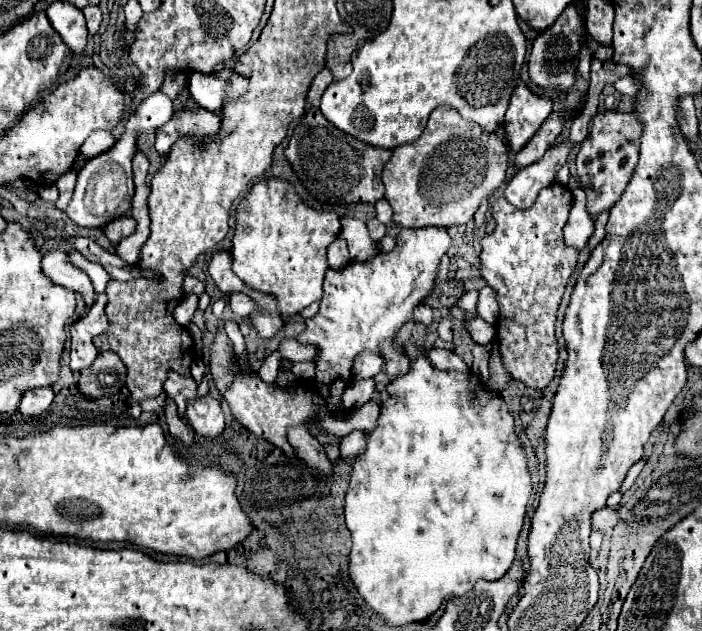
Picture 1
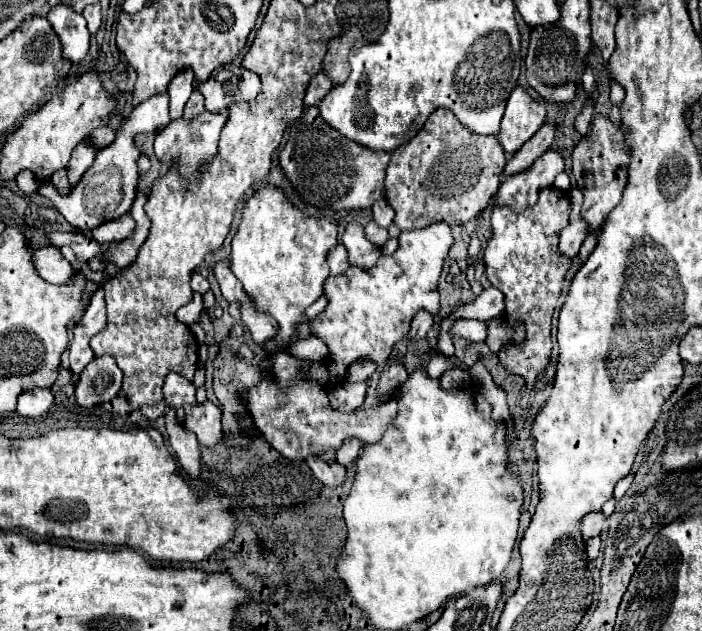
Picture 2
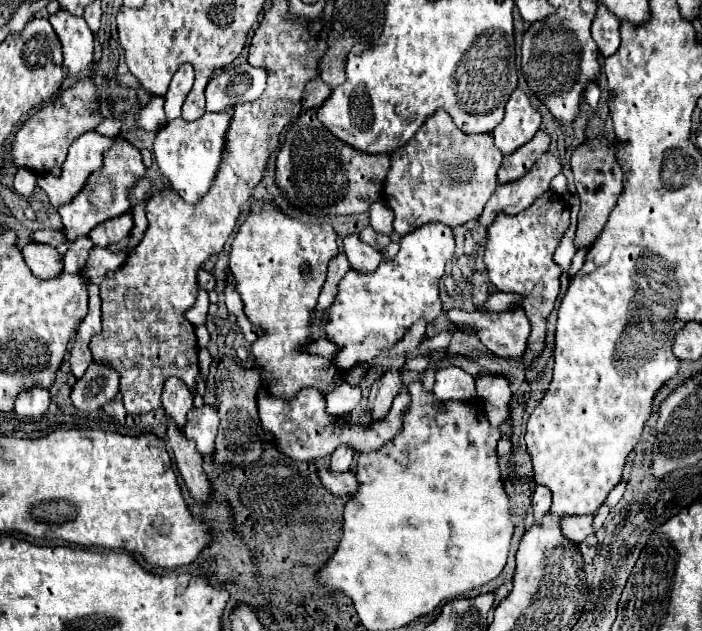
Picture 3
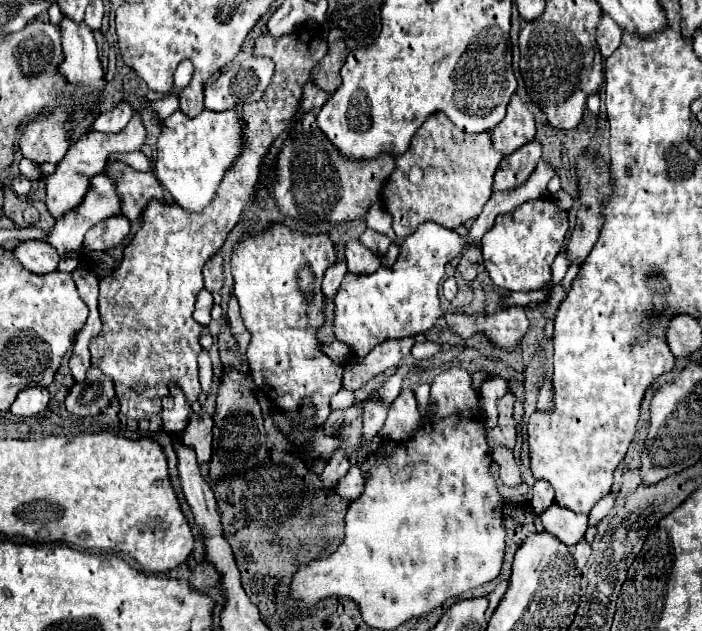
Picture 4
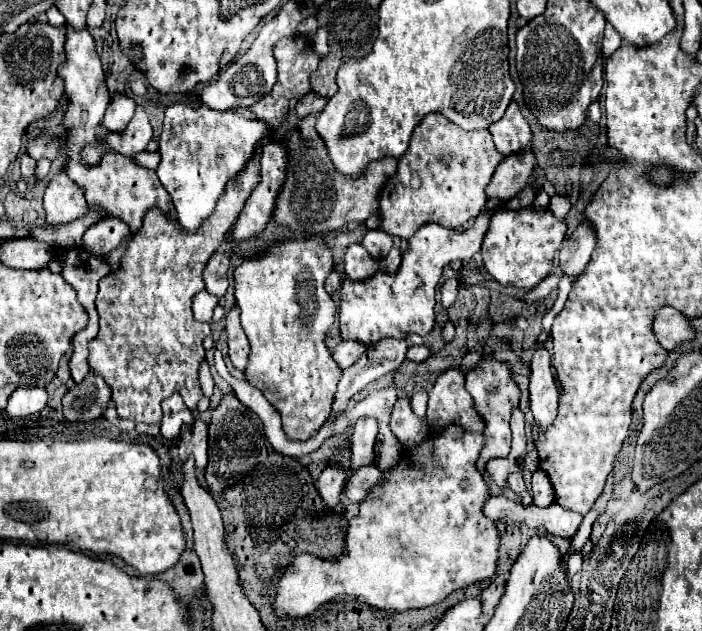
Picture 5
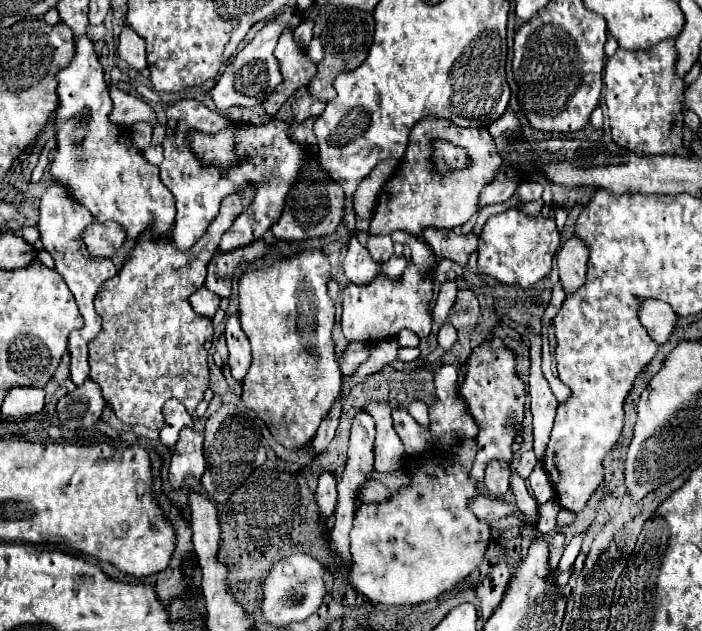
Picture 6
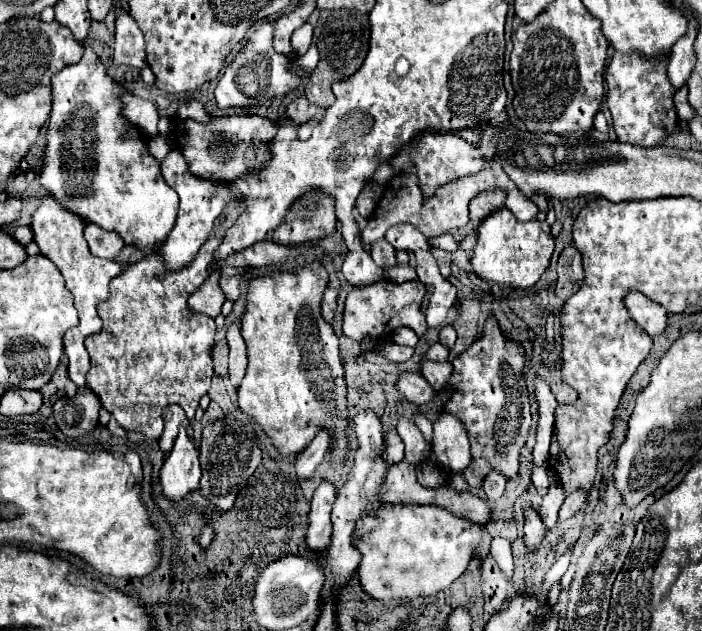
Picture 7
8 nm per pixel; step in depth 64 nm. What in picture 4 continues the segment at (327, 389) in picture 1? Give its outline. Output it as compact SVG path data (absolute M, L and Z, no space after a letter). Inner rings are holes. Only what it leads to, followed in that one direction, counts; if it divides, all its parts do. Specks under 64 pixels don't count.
M538 162L536 170L530 178L510 192L494 192L492 198L486 202L482 214L474 220L474 226L466 236L456 234L436 222L422 224L412 236L408 236L400 246L398 262L394 266L380 266L374 274L368 276L354 276L346 274L336 302L336 318L334 318L334 334L336 340L348 344L358 356L366 356L376 344L384 340L402 340L414 334L426 334L434 322L442 316L440 302L438 302L438 282L444 276L446 262L454 260L456 256L464 254L468 246L474 246L482 240L482 236L492 228L494 218L500 212L512 212L526 200L536 200L542 192L546 192L546 184L556 172L546 164Z

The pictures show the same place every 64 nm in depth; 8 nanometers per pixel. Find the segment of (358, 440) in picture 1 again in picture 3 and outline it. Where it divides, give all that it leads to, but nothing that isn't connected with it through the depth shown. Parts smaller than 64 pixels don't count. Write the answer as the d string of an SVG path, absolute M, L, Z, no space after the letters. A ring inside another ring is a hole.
M350 446L336 448L336 452L330 458L332 472L348 472L350 464L352 464L352 458L354 458L354 450Z

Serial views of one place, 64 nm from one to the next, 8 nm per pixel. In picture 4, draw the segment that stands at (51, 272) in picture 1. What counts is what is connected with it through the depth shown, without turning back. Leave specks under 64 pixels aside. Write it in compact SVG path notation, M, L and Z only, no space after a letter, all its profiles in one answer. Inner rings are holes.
M26 240L20 242L14 250L14 258L34 274L48 274L54 272L60 260L60 254L42 240Z

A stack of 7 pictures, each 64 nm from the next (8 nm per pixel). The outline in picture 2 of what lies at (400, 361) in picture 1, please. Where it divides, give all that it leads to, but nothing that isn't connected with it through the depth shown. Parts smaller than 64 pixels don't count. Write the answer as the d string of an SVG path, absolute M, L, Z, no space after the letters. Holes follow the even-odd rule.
M388 360L382 370L380 382L376 386L378 408L366 412L336 412L330 408L324 388L314 380L302 380L300 384L280 390L274 382L262 380L258 386L250 388L244 398L248 402L248 410L254 418L256 428L264 434L264 438L288 460L304 460L308 456L322 456L326 450L338 450L346 438L358 438L362 444L376 444L388 426L394 424L398 412L398 400L390 400L394 390L408 378L404 366L396 360ZM390 400L390 402L388 402ZM386 402L386 404L384 404ZM384 404L384 406L382 406Z

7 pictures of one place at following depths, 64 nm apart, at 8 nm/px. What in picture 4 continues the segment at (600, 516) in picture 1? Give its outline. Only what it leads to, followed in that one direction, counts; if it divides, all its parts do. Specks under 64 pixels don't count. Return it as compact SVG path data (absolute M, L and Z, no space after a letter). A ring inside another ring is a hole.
M552 504L550 508L542 510L540 514L536 514L532 506L512 506L512 512L516 512L516 514L528 512L528 514L532 514L534 520L538 516L538 520L544 526L544 530L552 532L564 544L580 542L584 538L584 532L586 532L588 514L574 514L572 510L560 508L558 504Z

